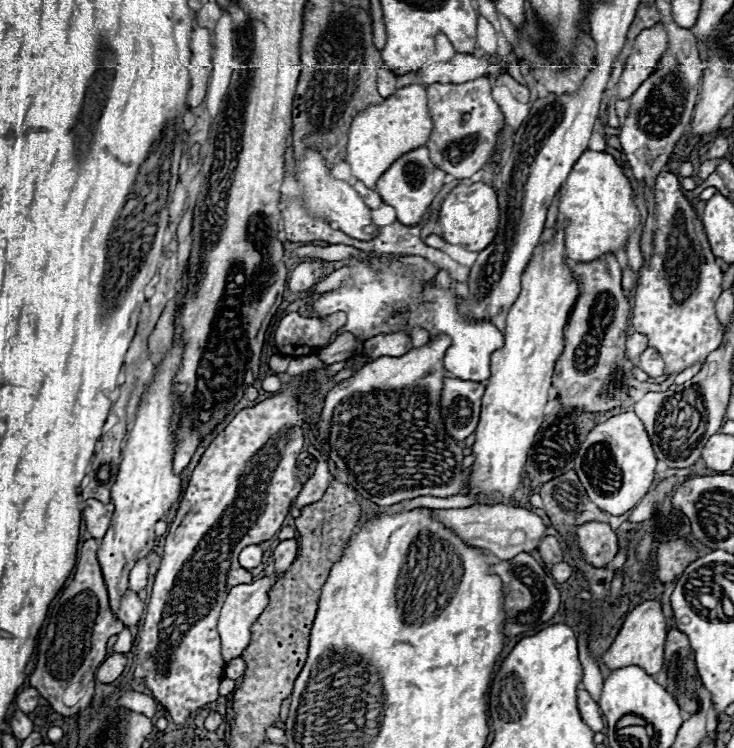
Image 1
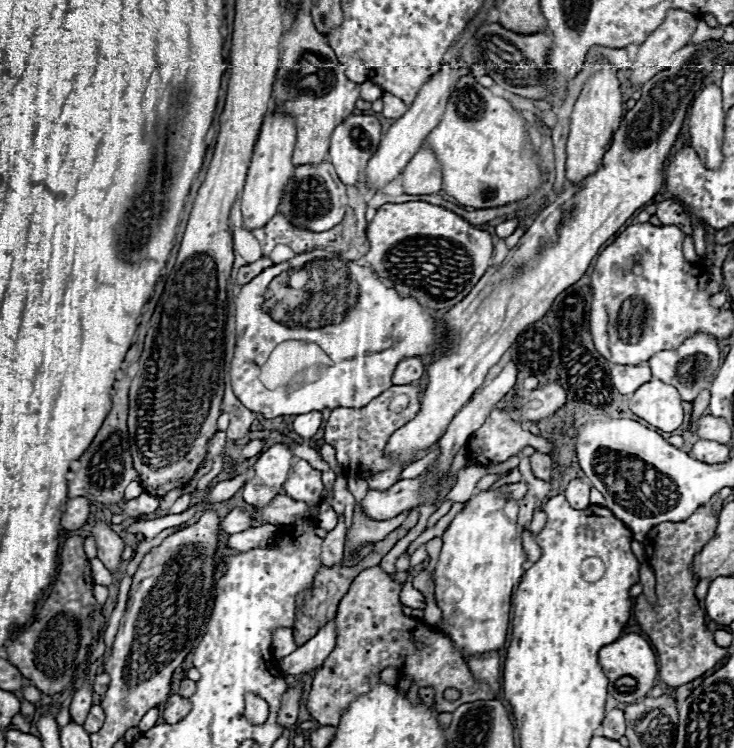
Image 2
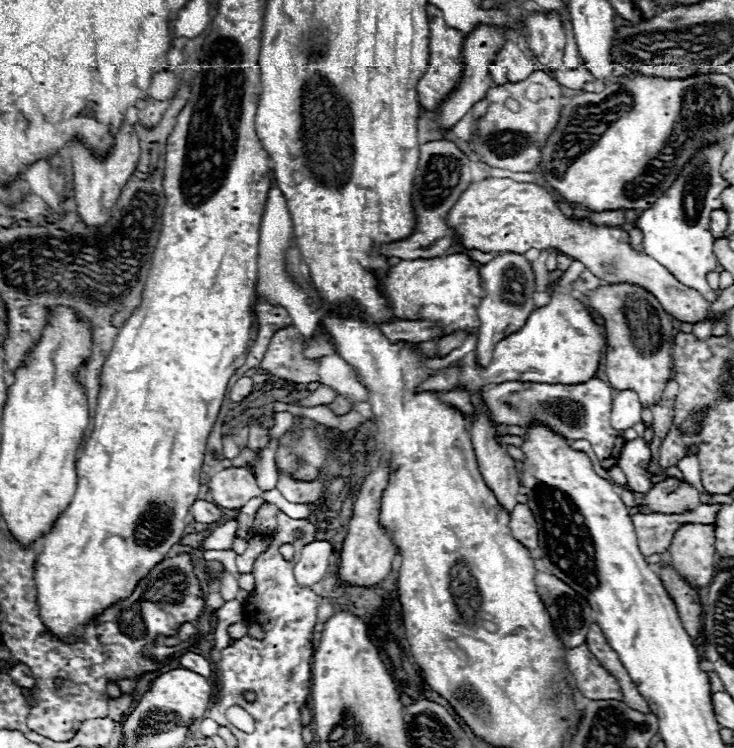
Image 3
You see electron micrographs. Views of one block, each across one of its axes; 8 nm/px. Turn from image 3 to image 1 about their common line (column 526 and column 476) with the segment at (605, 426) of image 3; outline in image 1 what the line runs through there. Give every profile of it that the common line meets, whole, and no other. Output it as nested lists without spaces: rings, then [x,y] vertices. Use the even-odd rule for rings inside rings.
[[[446,378],[440,396],[440,414],[446,432],[462,442],[476,430],[480,400],[484,394],[484,384],[460,378]]]

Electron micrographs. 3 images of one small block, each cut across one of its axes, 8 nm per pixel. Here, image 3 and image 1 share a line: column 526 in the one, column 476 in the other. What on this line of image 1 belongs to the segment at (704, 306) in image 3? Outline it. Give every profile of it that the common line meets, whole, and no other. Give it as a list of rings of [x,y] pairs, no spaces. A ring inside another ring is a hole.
[[[476,182],[472,186],[456,186],[440,208],[440,228],[442,238],[448,244],[456,244],[468,250],[484,250],[496,236],[498,230],[498,198],[492,186]]]

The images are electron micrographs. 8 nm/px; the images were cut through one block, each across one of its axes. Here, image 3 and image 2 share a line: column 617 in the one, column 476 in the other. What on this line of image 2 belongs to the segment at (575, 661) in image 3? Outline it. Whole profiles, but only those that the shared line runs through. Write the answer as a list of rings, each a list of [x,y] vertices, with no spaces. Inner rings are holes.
[[[372,566],[354,578],[348,594],[340,600],[336,614],[336,646],[320,670],[316,670],[306,702],[308,712],[322,726],[336,726],[350,700],[370,690],[370,674],[382,672],[388,666],[398,666],[400,674],[414,676],[414,684],[418,688],[432,686],[436,690],[438,712],[454,712],[454,708],[466,702],[496,698],[488,684],[482,684],[472,676],[458,648],[446,636],[422,620],[416,620],[402,612],[402,604],[398,600],[400,588],[402,586],[394,582],[380,566]],[[378,638],[380,644],[360,644],[378,642]],[[404,664],[406,668],[402,668]],[[448,688],[456,688],[460,692],[460,698],[454,702],[444,700],[442,694]]]

